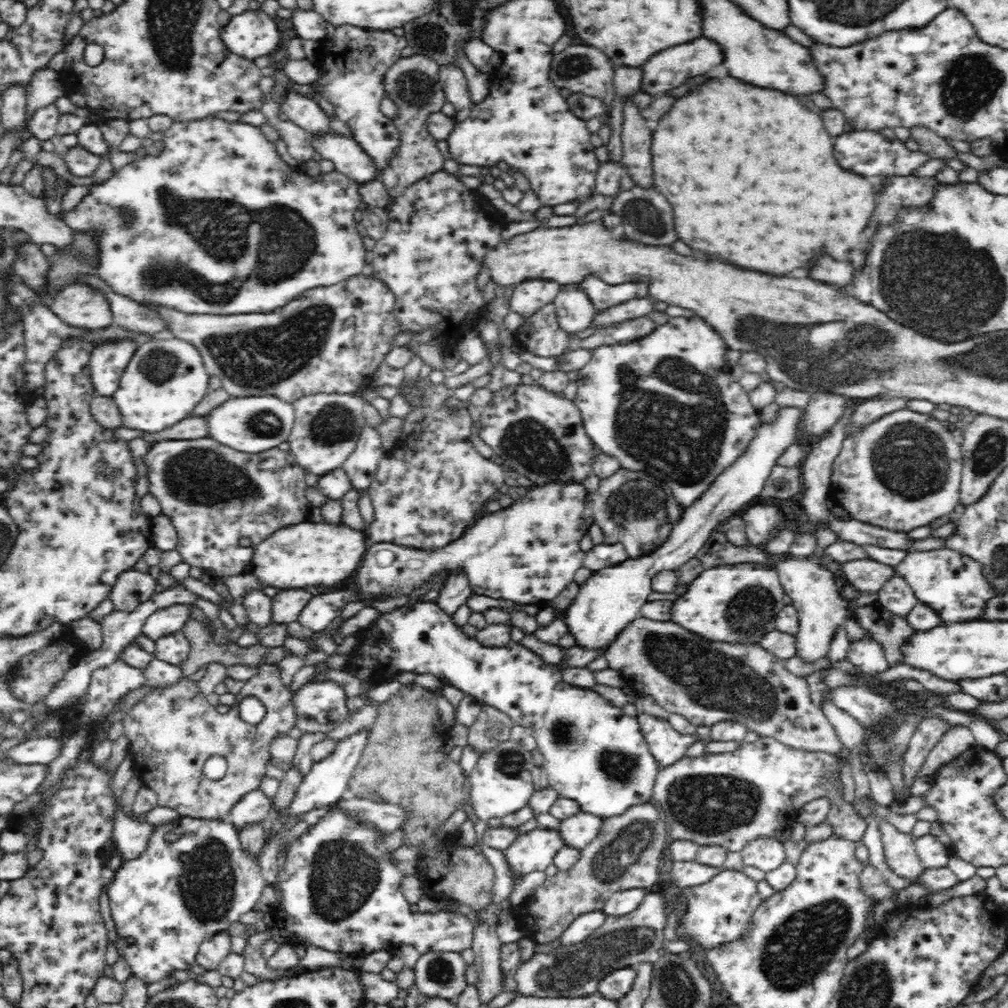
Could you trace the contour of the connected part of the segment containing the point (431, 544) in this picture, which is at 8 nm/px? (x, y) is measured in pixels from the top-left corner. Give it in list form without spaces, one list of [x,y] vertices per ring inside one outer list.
[[[426,381],[423,406],[411,402],[413,411],[404,419],[402,435],[404,444],[395,444],[379,462],[375,480],[368,490],[374,506],[375,519],[368,524],[368,538],[374,541],[390,542],[400,547],[434,553],[450,547],[452,542],[464,534],[464,528],[472,522],[477,510],[504,484],[504,470],[499,461],[486,459],[476,451],[470,435],[474,423],[468,409],[450,410],[443,406],[444,400],[452,396],[452,390],[444,384],[432,385]]]

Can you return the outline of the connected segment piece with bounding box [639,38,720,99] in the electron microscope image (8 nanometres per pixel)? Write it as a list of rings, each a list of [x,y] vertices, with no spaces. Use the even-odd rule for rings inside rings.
[[[696,38],[696,40],[684,42],[684,44],[676,44],[672,48],[664,48],[656,54],[651,54],[644,64],[639,66],[641,70],[639,92],[648,94],[654,99],[658,95],[665,94],[676,86],[684,84],[688,78],[710,70],[718,62],[720,62],[720,50],[704,38]]]

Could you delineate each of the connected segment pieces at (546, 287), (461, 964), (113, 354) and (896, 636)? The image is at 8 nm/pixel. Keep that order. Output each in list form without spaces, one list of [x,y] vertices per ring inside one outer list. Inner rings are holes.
[[[528,277],[512,285],[514,289],[509,297],[510,310],[522,316],[533,313],[546,303],[552,303],[558,292],[559,282],[540,277]]]
[[[427,950],[421,952],[416,960],[414,984],[427,998],[455,1000],[469,985],[466,983],[466,967],[466,960],[460,952]]]
[[[122,342],[93,348],[88,359],[88,370],[94,394],[111,396],[116,390],[125,364],[137,346],[138,344],[131,342]]]
[[[876,601],[856,605],[852,618],[882,646],[889,666],[900,661],[901,656],[897,650],[899,644],[908,634],[914,632],[906,623],[905,616],[891,612]]]

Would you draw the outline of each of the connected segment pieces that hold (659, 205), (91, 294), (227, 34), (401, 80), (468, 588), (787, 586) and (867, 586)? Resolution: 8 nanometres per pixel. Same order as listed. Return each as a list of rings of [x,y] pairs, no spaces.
[[[634,183],[630,188],[621,189],[620,194],[612,200],[608,208],[602,210],[606,216],[620,219],[622,235],[638,242],[666,245],[670,244],[676,234],[672,226],[672,208],[666,202],[666,196],[654,184],[640,185]]]
[[[76,282],[64,283],[52,297],[49,307],[70,325],[95,329],[113,322],[108,303],[89,286]]]
[[[261,8],[234,14],[220,27],[219,37],[234,55],[253,60],[259,56],[272,55],[279,46],[277,26]]]
[[[414,54],[412,56],[398,57],[392,66],[388,68],[385,76],[387,82],[384,84],[388,97],[397,101],[400,112],[394,118],[398,129],[402,132],[403,146],[397,154],[392,157],[392,164],[384,176],[380,178],[387,189],[386,206],[384,213],[390,215],[395,200],[401,196],[402,191],[424,173],[434,172],[443,168],[443,155],[437,148],[437,141],[430,137],[424,128],[424,116],[428,112],[438,112],[446,102],[445,95],[440,85],[439,73],[441,67],[429,56]]]
[[[452,568],[447,572],[441,584],[437,602],[450,614],[454,614],[460,605],[467,602],[473,594],[473,587],[466,568]]]
[[[808,559],[781,560],[776,568],[784,592],[792,599],[798,616],[796,634],[794,634],[795,656],[804,664],[814,666],[828,654],[832,640],[845,627],[847,621],[846,601],[838,596],[834,573],[822,567],[819,562]]]
[[[854,558],[840,563],[841,572],[849,584],[858,592],[877,593],[880,586],[894,568],[881,564],[872,558]]]

